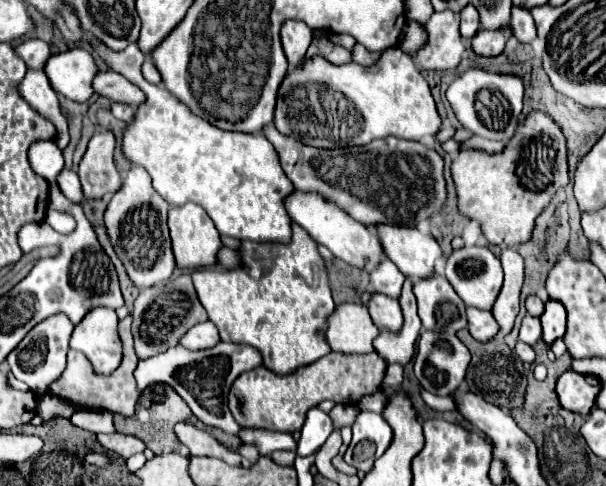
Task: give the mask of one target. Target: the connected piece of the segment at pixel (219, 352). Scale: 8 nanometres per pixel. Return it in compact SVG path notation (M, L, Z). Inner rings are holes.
M218 343L216 347L204 351L190 351L184 349L182 345L176 345L156 357L140 359L134 377L138 383L138 391L144 391L148 385L156 385L156 383L172 385L172 389L176 389L176 393L186 401L186 405L204 425L218 427L226 433L236 435L240 431L240 425L234 421L226 405L226 393L240 373L250 371L258 365L260 365L260 353L248 345Z

